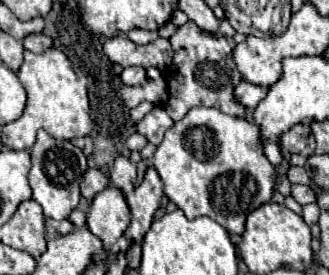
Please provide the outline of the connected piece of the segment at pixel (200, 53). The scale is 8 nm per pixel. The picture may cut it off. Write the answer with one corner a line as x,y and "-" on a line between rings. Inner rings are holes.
188,21
170,37
174,59
168,67
168,93
170,99
166,101
166,111
174,121
180,121
192,107
216,107
226,115
244,117
246,109
236,103
234,87
242,81
236,65
232,63
232,37
212,37
206,35
196,23

